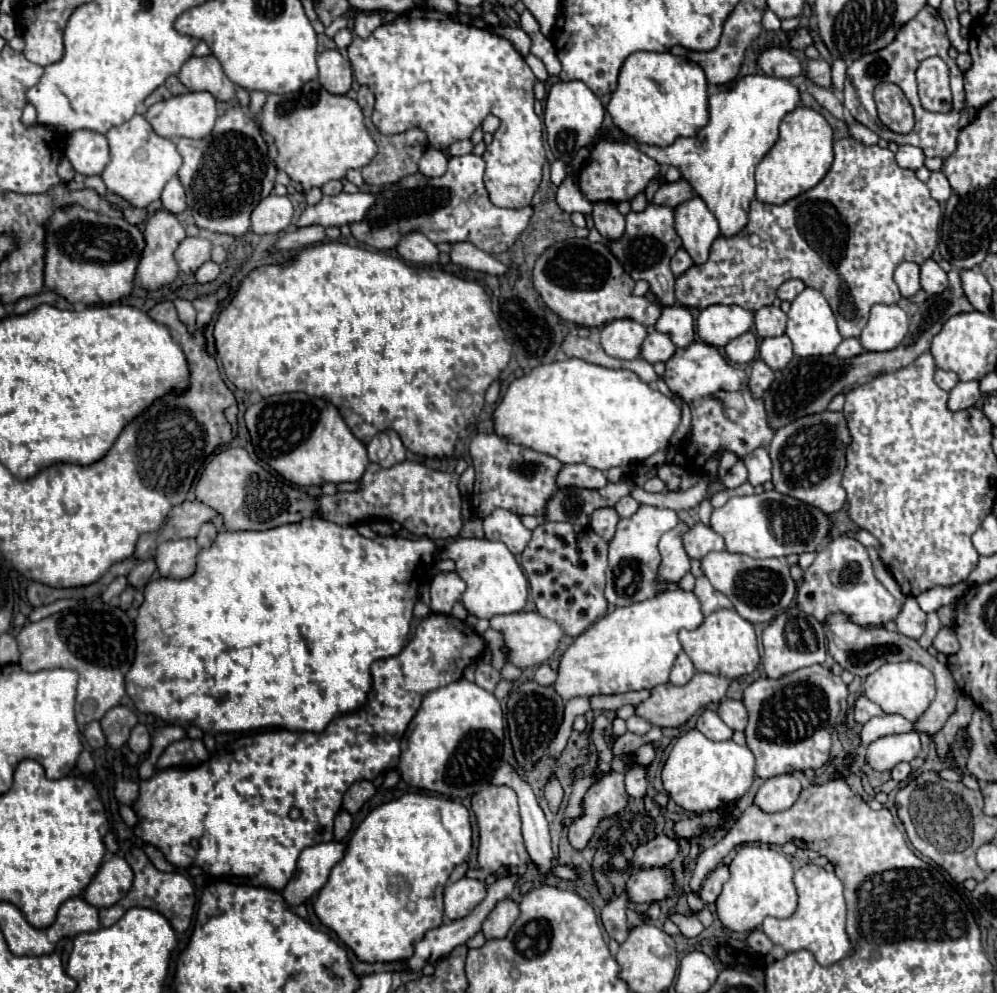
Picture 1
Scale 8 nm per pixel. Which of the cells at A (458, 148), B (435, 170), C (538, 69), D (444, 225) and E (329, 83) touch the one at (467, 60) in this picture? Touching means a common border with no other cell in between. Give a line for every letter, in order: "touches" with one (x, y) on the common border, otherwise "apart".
A: touches (456, 142)
B: touches (436, 148)
C: touches (530, 68)
D: touches (488, 192)
E: touches (350, 67)

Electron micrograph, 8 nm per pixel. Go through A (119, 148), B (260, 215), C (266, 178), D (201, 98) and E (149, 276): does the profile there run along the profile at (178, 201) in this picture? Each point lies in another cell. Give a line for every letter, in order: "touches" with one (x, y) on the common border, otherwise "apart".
A: touches (165, 185)
B: apart
C: touches (184, 191)
D: apart
E: touches (171, 212)

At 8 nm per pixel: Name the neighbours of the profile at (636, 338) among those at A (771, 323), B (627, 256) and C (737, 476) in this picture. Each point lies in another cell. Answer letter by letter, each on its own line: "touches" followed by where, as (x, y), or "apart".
A: apart
B: apart
C: apart

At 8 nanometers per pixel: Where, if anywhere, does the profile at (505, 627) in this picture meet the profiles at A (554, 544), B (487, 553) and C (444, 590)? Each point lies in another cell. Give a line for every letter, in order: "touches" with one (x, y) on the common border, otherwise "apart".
A: touches (551, 620)
B: touches (507, 613)
C: apart

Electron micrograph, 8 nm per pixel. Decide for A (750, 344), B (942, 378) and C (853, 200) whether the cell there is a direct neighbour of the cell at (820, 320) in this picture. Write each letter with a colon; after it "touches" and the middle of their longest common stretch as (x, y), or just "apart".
A: apart
B: apart
C: touches (829, 306)

